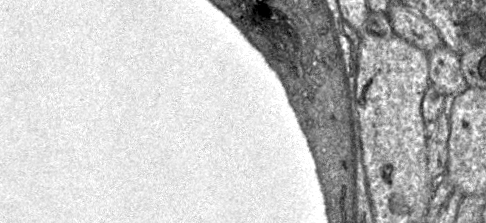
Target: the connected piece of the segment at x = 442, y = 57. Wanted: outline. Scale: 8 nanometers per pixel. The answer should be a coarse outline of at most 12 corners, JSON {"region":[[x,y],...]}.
{"region":[[442,44],[430,53],[429,82],[446,97],[468,87],[460,55]]}

